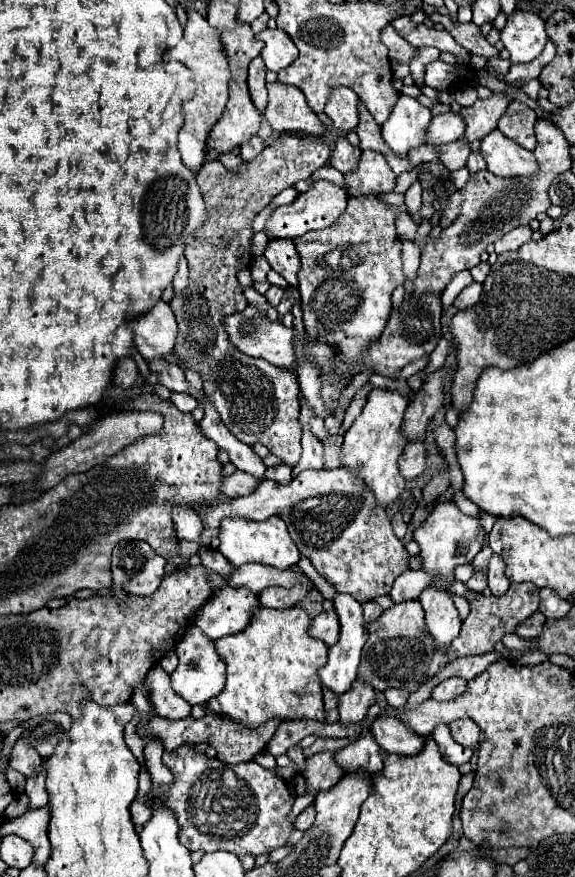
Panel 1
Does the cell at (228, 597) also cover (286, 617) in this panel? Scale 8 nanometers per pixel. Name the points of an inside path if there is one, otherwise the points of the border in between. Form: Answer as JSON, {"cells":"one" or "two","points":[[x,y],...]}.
{"cells":"two","points":[[214,641],[223,636],[242,632],[248,626],[254,609],[259,605]]}

